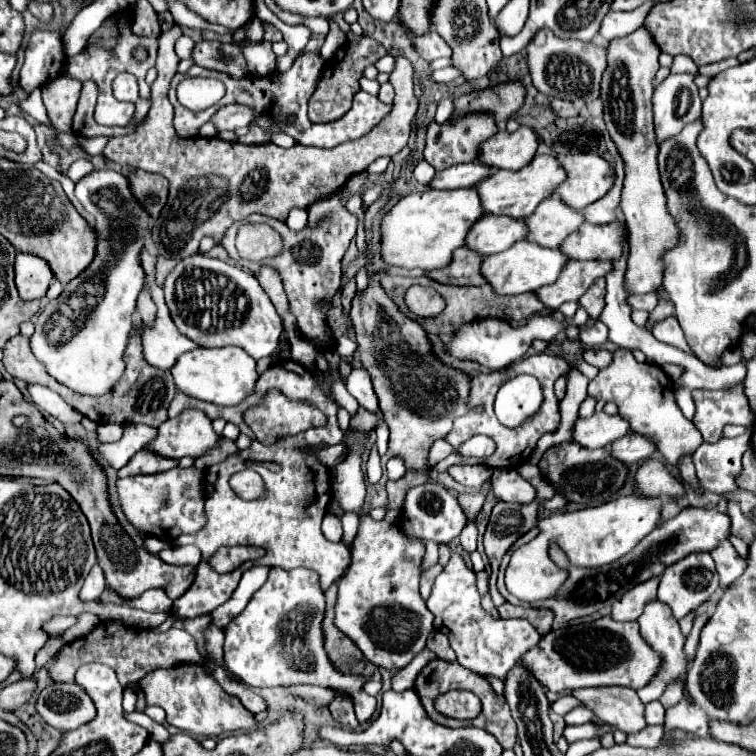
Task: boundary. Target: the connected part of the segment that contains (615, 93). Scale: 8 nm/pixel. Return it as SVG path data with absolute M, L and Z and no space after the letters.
M641 26L633 34L611 40L607 48L607 70L601 82L601 100L605 104L607 130L625 162L625 182L621 196L621 212L629 228L631 252L625 272L625 288L629 294L653 292L661 284L661 256L679 240L677 226L665 208L665 194L657 170L657 142L651 124L651 96L655 92L655 72L659 70L659 48Z

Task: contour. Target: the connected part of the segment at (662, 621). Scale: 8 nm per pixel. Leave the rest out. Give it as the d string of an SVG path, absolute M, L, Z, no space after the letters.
M653 600L653 602L649 602L649 604L645 606L645 612L641 614L641 618L639 618L637 622L641 624L641 636L643 636L643 638L647 640L647 644L649 644L655 652L659 652L659 656L661 656L661 666L659 666L659 672L655 674L655 680L651 680L651 684L647 684L645 688L637 690L639 698L643 700L643 704L647 704L647 702L651 702L651 700L657 700L657 698L667 690L667 684L671 684L671 682L675 682L675 680L679 680L679 682L683 684L683 694L689 698L687 688L685 688L687 670L689 670L689 658L687 658L687 654L685 654L685 650L683 650L685 636L681 634L677 620L671 616L671 610L669 610L665 604L661 604L659 600Z

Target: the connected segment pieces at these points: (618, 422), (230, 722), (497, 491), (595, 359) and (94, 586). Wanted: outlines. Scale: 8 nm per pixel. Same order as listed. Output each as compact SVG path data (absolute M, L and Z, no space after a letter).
M595 412L589 418L577 418L573 424L573 442L583 448L607 448L617 438L629 432L629 422L623 416L609 416L605 412Z
M177 664L175 668L157 668L143 678L147 706L161 706L167 712L169 726L193 736L219 736L223 732L253 730L259 726L255 716L239 698L223 692L219 682L205 672L203 664Z
M499 468L491 476L489 492L501 502L513 502L513 504L527 504L535 500L535 488L519 476L513 468Z
M583 348L583 360L597 366L597 368L603 368L607 366L611 360L613 360L613 352L611 350L605 350L605 348Z
M93 566L89 576L85 578L85 584L83 584L79 596L81 596L83 602L91 602L91 600L95 600L103 592L103 588L105 588L103 570L101 570L101 566Z

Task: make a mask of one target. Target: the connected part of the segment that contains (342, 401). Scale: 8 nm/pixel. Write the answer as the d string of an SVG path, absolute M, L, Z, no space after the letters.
M337 374L337 380L335 380L335 384L333 384L333 396L335 396L335 402L339 404L339 406L343 406L347 412L355 412L357 410L357 406L359 406L359 402L345 390L345 386L343 386L343 380L339 378L339 374Z

